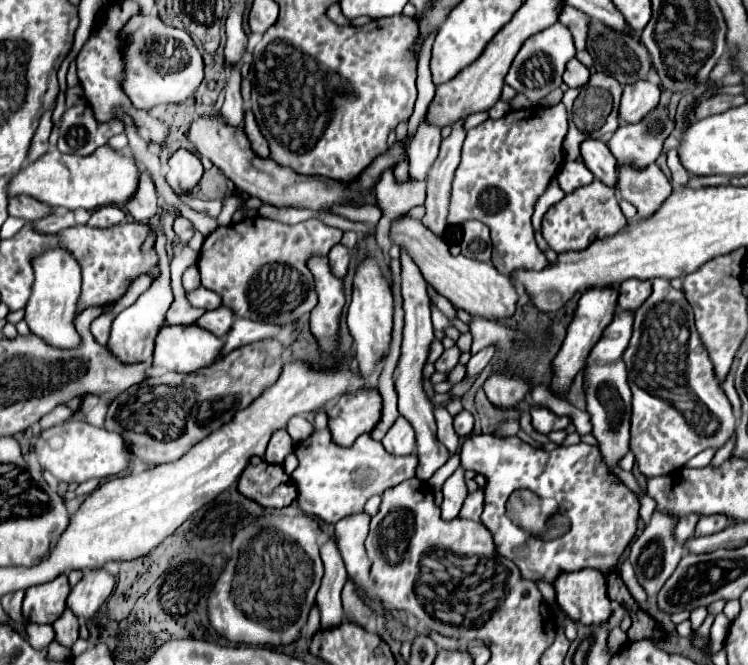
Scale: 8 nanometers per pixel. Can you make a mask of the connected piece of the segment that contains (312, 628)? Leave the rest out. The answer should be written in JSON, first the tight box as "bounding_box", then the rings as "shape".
{"bounding_box":[308,603,320,638],"shape":[[[316,603],[312,606],[308,616],[308,638],[312,637],[320,629],[320,611]]]}

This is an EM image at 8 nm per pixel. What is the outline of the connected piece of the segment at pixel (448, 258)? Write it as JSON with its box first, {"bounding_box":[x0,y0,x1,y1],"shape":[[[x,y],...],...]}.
{"bounding_box":[390,218,518,320],"shape":[[[412,218],[394,220],[392,228],[390,228],[390,236],[394,238],[394,242],[398,246],[404,246],[410,252],[410,256],[414,256],[414,262],[422,270],[422,276],[426,278],[426,282],[432,284],[454,306],[466,310],[468,314],[494,318],[494,320],[508,318],[514,314],[516,300],[518,300],[516,288],[490,262],[472,260],[472,258],[466,258],[462,254],[452,256],[448,252],[448,244],[444,240],[440,240],[438,236],[428,232],[418,220],[412,220]]]}

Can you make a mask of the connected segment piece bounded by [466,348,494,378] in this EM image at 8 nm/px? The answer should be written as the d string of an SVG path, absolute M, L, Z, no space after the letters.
M484 348L482 352L474 354L474 356L470 358L470 362L466 364L466 368L468 368L466 378L470 378L470 376L478 376L478 374L488 366L488 362L490 362L492 356L494 356L494 348Z

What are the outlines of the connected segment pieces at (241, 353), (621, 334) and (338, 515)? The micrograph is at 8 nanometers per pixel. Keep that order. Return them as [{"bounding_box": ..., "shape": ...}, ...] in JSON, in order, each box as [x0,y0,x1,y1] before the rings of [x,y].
[{"bounding_box":[106,338,284,464],"shape":[[[276,338],[258,340],[222,356],[210,368],[192,374],[164,374],[144,380],[118,394],[108,408],[106,428],[126,438],[136,458],[164,464],[182,458],[198,440],[228,424],[234,414],[252,404],[274,380],[278,380],[284,360],[284,346]]]},{"bounding_box":[586,312,632,466],"shape":[[[618,312],[612,320],[612,324],[604,330],[600,342],[592,348],[586,364],[586,380],[590,382],[590,388],[586,392],[588,412],[592,414],[592,434],[600,442],[600,452],[604,462],[610,466],[618,464],[618,460],[628,452],[630,442],[630,386],[628,386],[628,374],[626,366],[622,362],[622,352],[628,346],[628,340],[632,336],[632,312]]]},{"bounding_box":[290,428,418,524],"shape":[[[328,428],[314,432],[306,440],[298,442],[294,454],[300,462],[290,476],[298,490],[294,504],[300,506],[304,514],[328,524],[336,524],[350,514],[362,512],[368,498],[384,494],[384,490],[404,482],[406,478],[412,478],[418,464],[416,454],[402,458],[390,456],[380,442],[370,438],[370,434],[362,434],[352,446],[342,448],[332,442]]]}]

